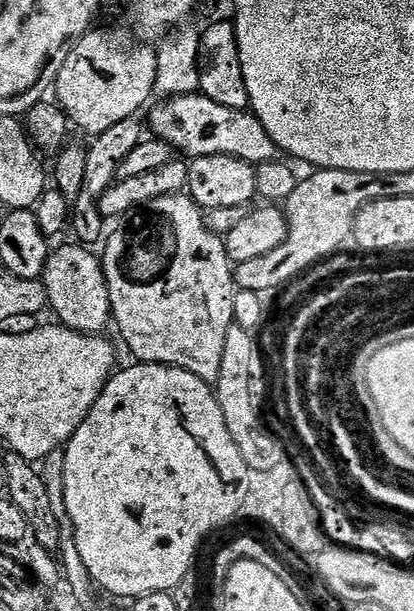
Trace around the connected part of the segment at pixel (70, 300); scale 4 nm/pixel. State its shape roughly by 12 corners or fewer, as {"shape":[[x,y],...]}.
{"shape":[[53,248],[43,282],[55,320],[100,335],[112,321],[101,258]]}

